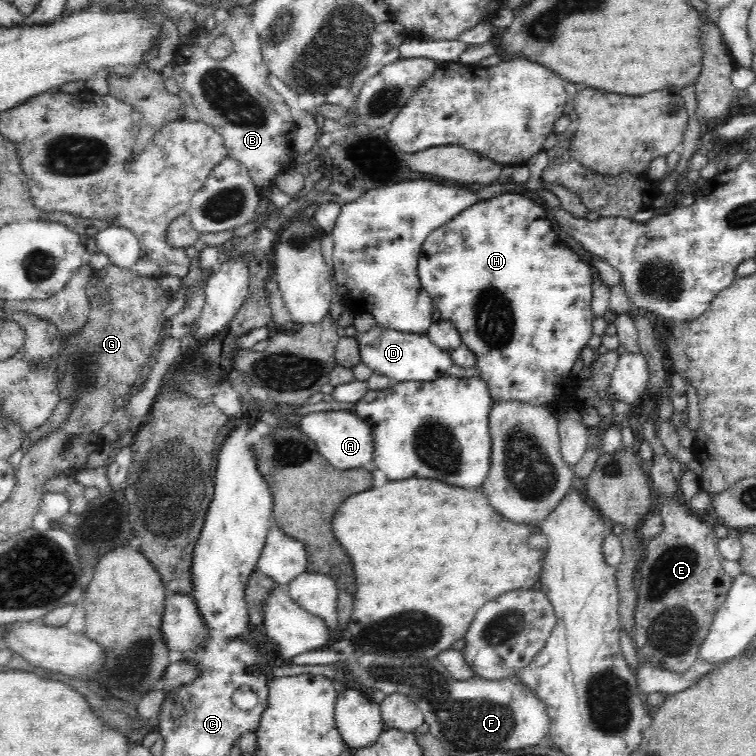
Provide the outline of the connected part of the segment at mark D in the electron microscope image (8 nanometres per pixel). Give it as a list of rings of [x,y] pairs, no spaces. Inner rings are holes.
[[[372,326],[364,332],[353,333],[360,350],[360,360],[379,375],[389,376],[396,382],[418,381],[425,383],[445,375],[453,365],[451,354],[441,350],[427,334],[407,333]]]

